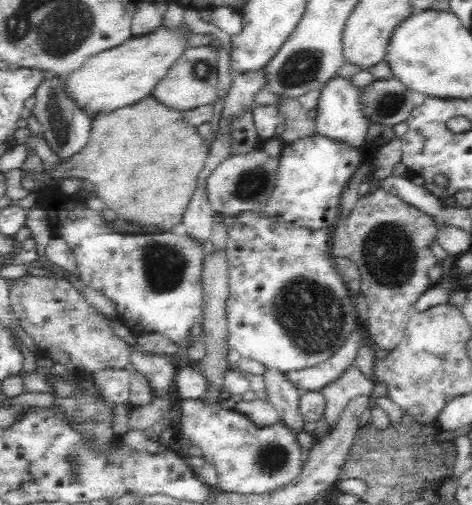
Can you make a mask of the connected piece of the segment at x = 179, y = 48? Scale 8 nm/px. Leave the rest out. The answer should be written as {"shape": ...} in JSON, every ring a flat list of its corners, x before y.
{"shape":[[183,22,179,28,169,28,159,24,149,34,133,36,115,48,104,50,89,57,81,68,73,72,67,78,67,94,81,107,89,116,95,116,97,112,113,112,123,106,129,106,143,98,151,95,151,91,167,75,171,65,184,53,188,46,188,38,193,34,189,26]]}

